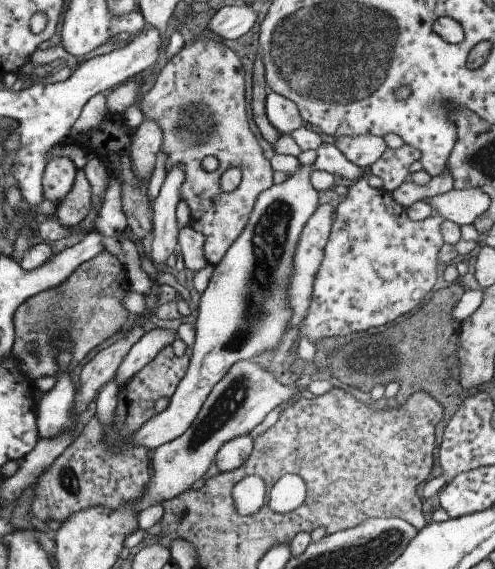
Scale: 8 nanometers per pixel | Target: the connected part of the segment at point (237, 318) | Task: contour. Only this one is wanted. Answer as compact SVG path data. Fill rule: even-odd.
M305 150L296 158L300 166L286 181L273 184L257 196L247 225L227 248L223 259L214 265L207 289L201 293L198 303L190 364L185 377L170 397L167 408L155 414L129 438L121 438L113 422L118 383L111 380L97 393L96 414L104 425L104 440L110 448L137 444L147 449L157 449L183 435L191 427L191 422L197 417L212 387L227 375L233 364L249 361L273 349L289 331L288 321L292 312L288 307L286 285L290 278L293 254L307 220L320 205L318 191L310 182L317 153L315 150Z

